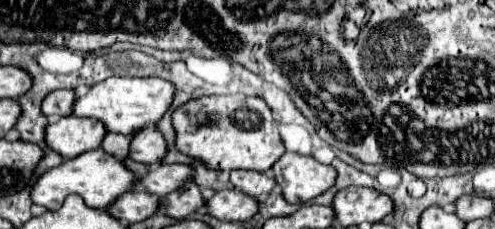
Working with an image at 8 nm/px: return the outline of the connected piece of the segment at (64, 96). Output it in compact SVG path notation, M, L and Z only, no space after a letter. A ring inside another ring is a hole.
M57 89L49 93L43 99L43 113L47 117L65 117L71 115L73 103L75 103L75 91L73 89Z

